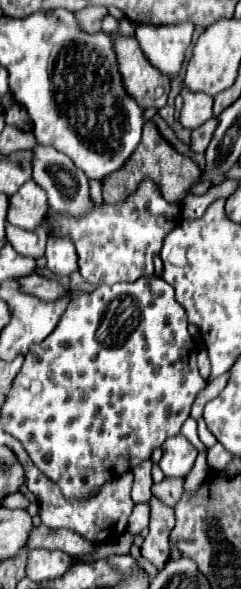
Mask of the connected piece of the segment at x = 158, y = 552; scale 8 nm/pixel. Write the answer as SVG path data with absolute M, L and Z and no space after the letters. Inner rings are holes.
M154 496L150 498L150 510L150 534L142 542L142 556L160 570L170 560L170 532L176 518L174 510Z

